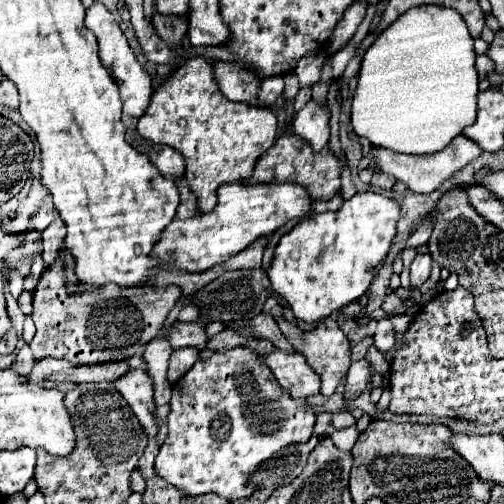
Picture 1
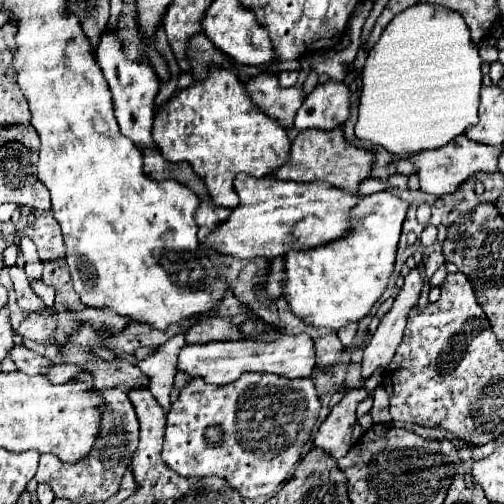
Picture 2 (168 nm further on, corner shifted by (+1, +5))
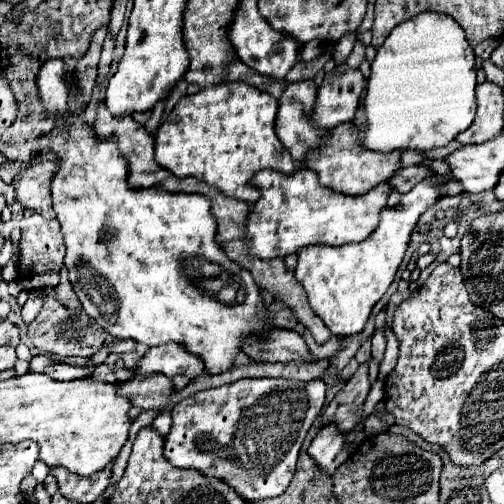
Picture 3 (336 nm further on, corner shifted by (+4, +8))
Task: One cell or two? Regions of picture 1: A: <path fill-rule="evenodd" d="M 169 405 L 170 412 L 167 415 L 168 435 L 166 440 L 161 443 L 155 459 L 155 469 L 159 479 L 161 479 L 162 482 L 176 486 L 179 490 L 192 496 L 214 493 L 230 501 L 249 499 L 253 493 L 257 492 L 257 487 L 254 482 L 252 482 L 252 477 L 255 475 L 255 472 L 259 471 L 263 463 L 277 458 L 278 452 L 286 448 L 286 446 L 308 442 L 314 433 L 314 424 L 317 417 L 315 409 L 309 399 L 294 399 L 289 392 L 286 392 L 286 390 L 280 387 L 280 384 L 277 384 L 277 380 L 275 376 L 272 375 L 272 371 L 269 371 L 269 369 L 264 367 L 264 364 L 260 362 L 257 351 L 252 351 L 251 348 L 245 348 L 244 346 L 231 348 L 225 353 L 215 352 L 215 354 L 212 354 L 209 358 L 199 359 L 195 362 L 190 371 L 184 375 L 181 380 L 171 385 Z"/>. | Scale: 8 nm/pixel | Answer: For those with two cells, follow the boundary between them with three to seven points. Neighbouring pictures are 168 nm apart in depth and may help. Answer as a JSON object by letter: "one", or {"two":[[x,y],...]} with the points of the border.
{"A":"one"}

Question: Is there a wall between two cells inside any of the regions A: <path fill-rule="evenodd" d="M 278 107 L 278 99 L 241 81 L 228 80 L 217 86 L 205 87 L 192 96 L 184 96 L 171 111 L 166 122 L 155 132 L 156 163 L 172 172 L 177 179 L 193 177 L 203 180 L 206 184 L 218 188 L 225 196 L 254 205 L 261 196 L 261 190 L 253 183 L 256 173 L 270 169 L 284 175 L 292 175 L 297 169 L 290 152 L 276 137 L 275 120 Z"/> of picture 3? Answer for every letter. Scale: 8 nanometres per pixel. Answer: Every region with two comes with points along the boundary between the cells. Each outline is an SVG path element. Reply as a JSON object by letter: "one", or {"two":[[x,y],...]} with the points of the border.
{"A":"one"}

